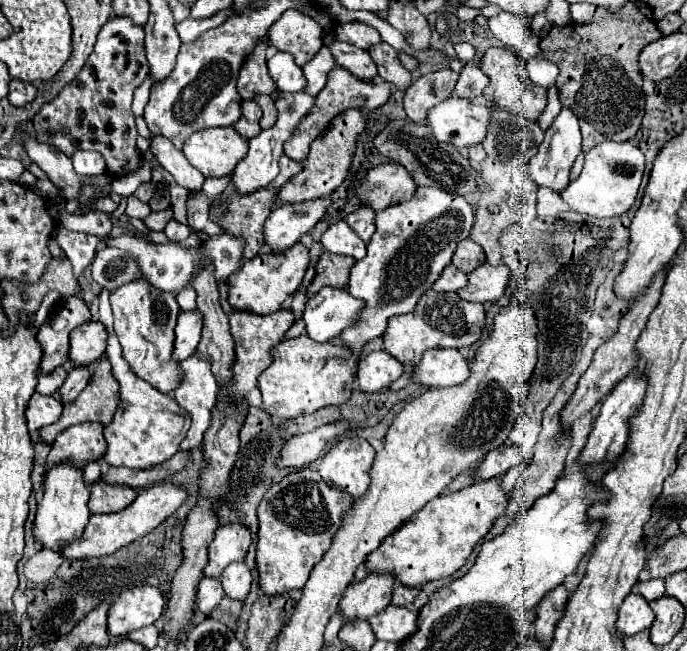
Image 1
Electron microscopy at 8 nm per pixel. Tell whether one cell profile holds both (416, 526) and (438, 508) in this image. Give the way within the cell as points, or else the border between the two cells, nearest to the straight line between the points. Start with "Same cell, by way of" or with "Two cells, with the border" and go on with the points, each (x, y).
Same cell, by way of (431, 524)

